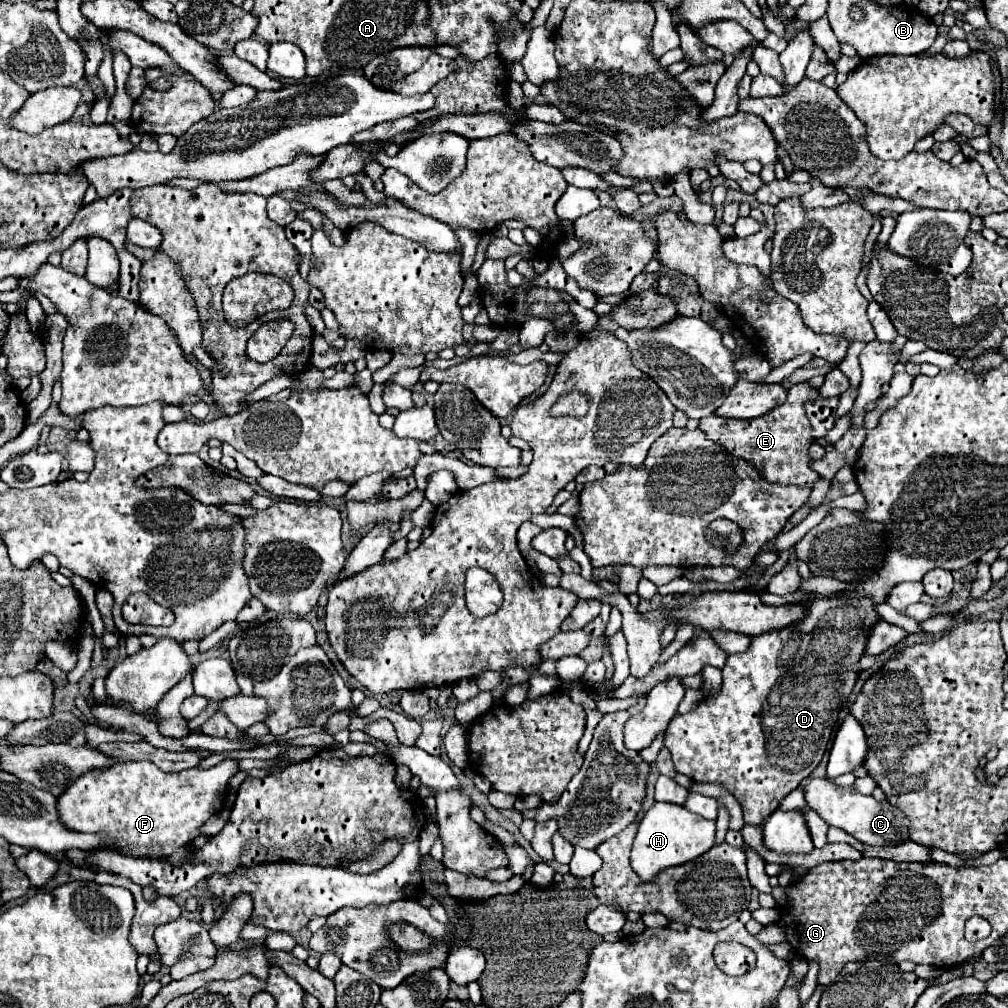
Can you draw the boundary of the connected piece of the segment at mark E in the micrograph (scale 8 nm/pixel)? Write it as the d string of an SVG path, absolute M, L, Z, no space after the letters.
M806 382L794 384L788 392L788 398L786 398L788 402L778 406L778 410L764 414L762 418L734 420L734 418L722 418L722 416L710 414L700 420L698 428L706 434L708 440L714 440L736 458L742 458L754 464L762 472L764 480L772 484L796 484L802 488L812 488L814 482L820 478L820 474L810 468L808 448L814 442L814 438L812 438L812 426L808 422L804 404L816 398L818 398L816 388L808 386Z

